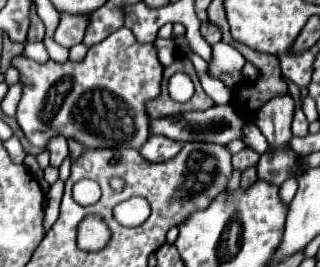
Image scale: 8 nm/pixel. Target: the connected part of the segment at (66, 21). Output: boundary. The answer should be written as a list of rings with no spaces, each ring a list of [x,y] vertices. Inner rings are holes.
[[[61,16],[61,22],[55,30],[55,42],[65,48],[75,46],[77,42],[83,40],[85,24],[87,24],[87,16]]]

